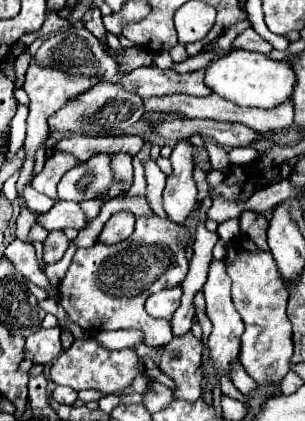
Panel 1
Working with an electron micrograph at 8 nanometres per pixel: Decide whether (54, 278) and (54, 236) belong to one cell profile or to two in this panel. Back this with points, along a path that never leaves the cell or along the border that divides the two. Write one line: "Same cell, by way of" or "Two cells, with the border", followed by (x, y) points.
Two cells, with the border (47, 264), (55, 264), (59, 262), (63, 258), (67, 249), (69, 248), (70, 242)

